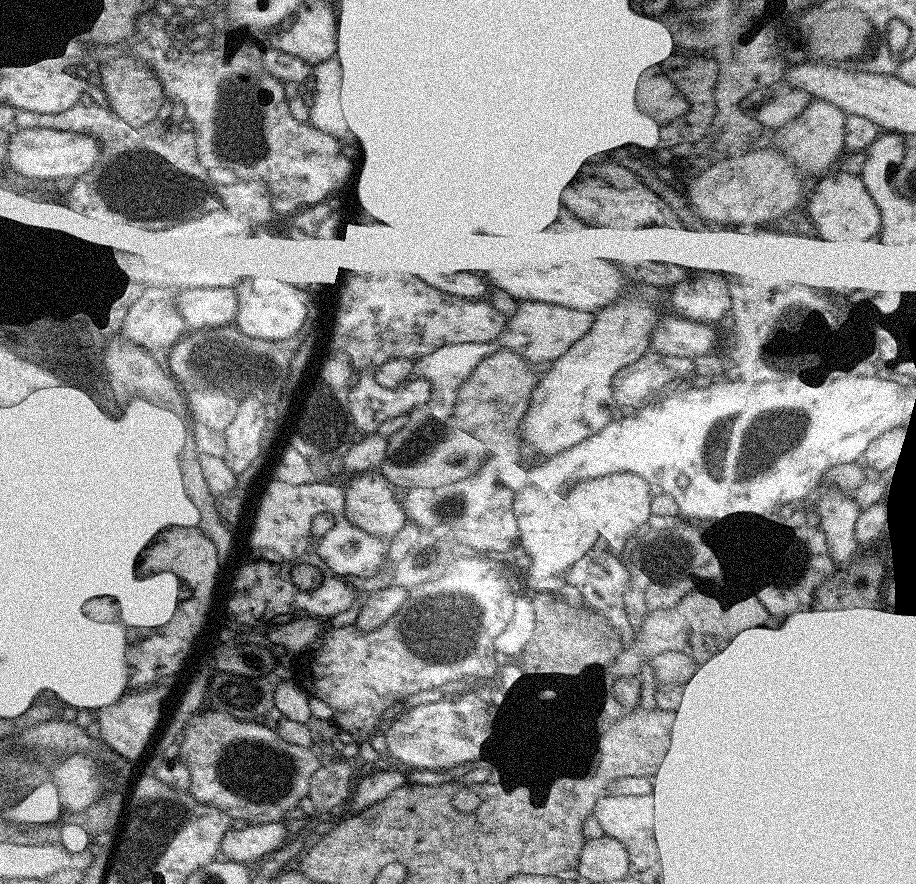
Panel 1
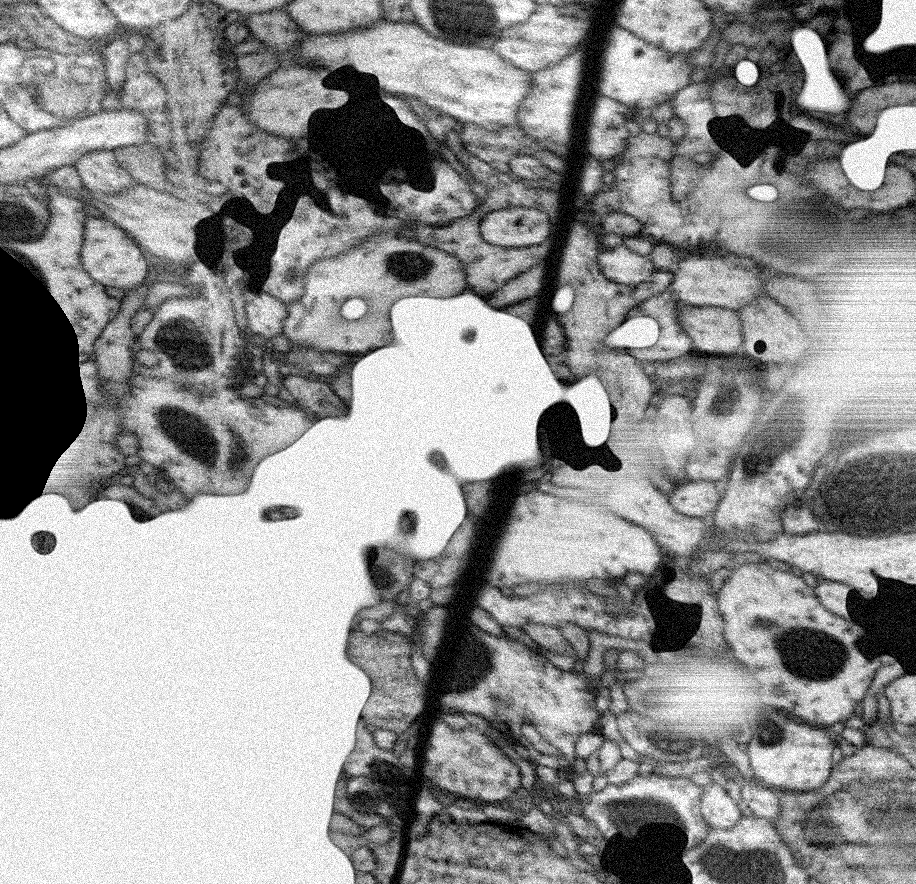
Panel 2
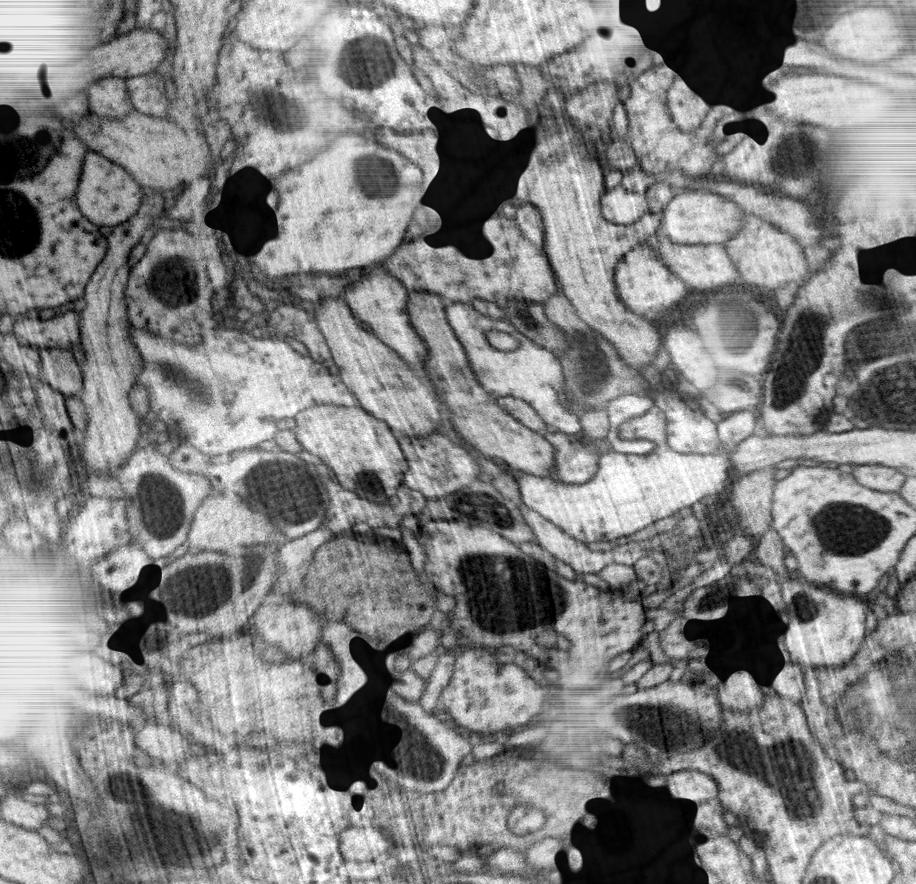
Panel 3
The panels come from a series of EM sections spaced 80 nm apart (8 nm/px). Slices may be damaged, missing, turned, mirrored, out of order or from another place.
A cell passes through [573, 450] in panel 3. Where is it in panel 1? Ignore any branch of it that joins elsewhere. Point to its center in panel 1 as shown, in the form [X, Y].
[369, 505]

